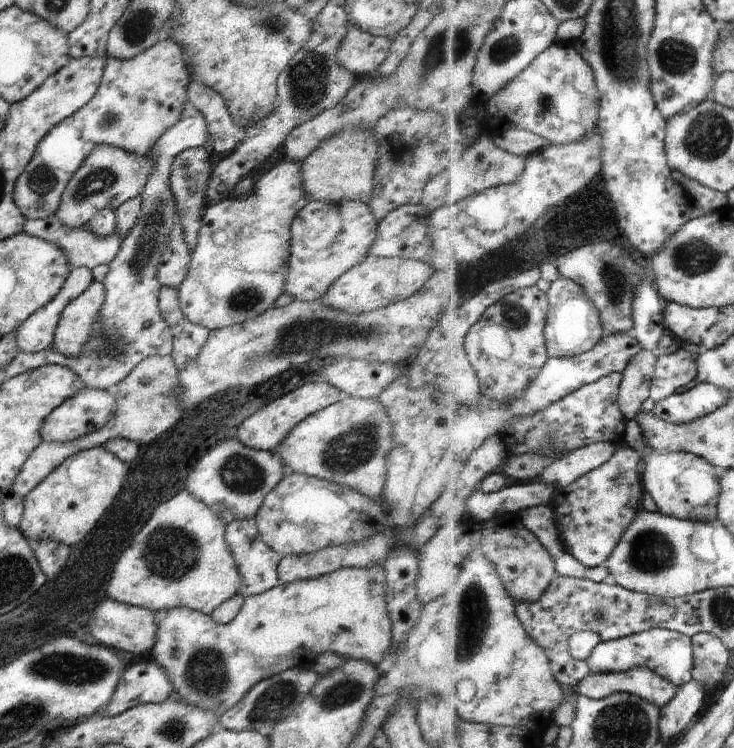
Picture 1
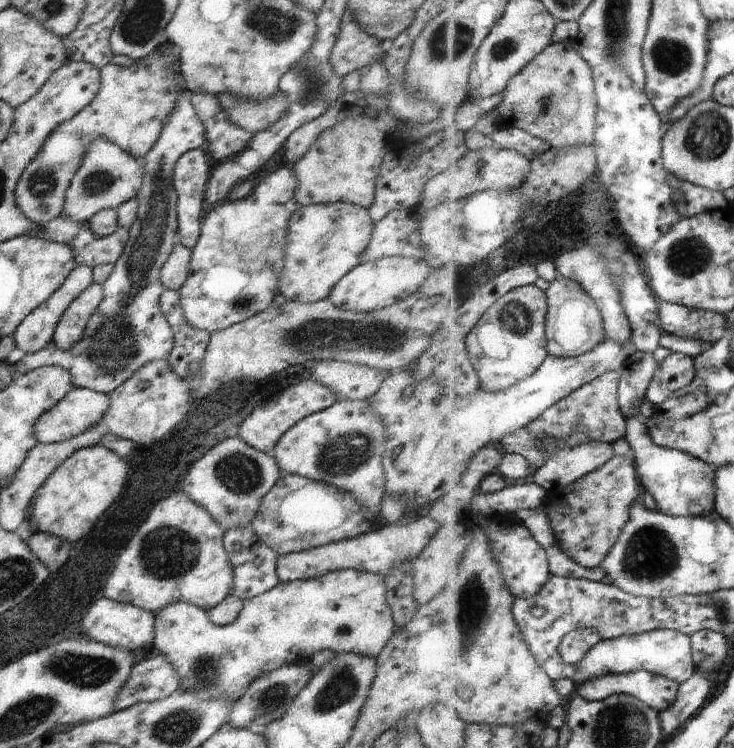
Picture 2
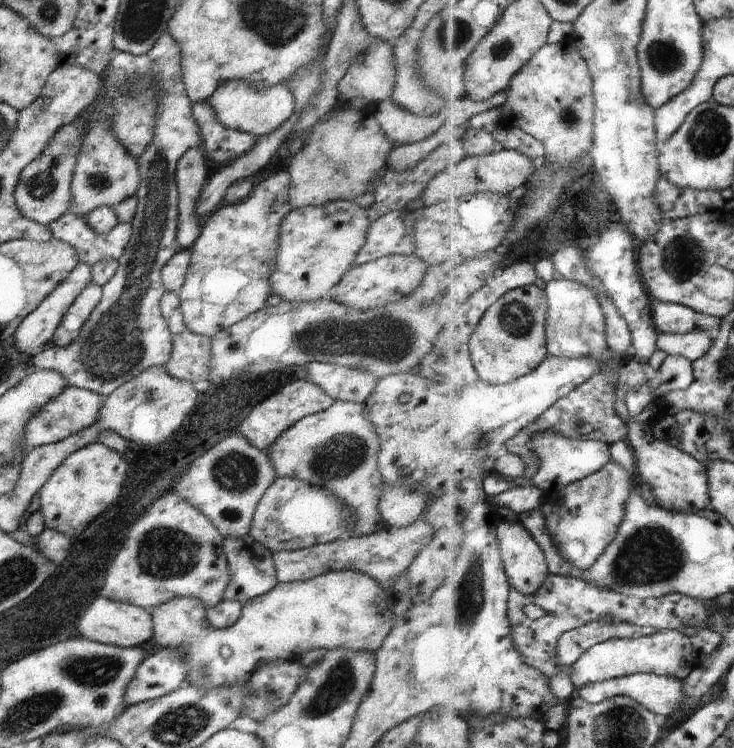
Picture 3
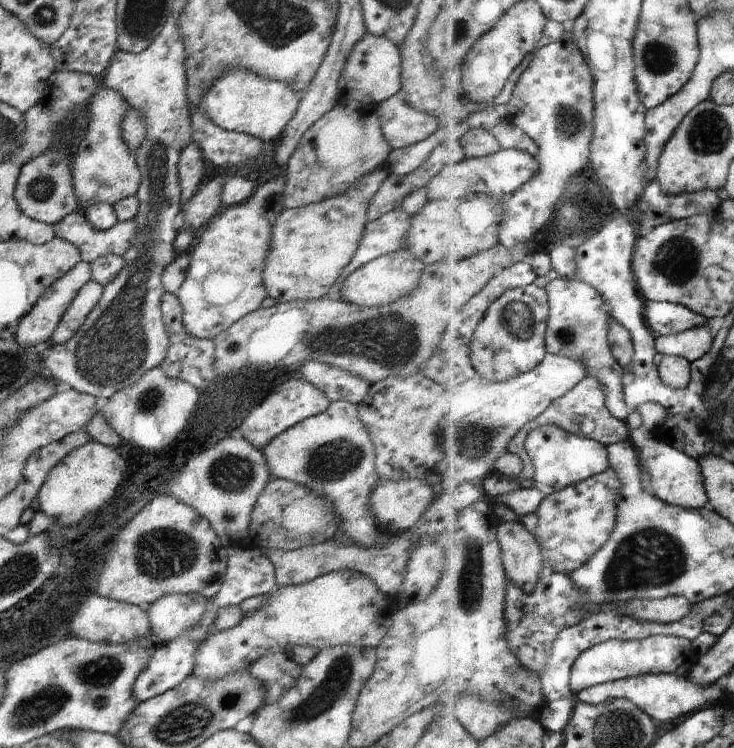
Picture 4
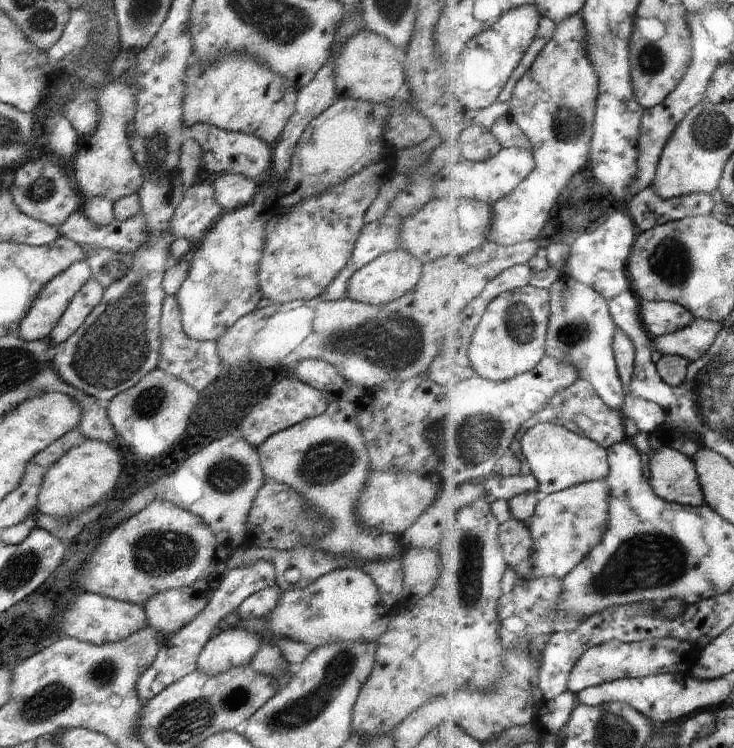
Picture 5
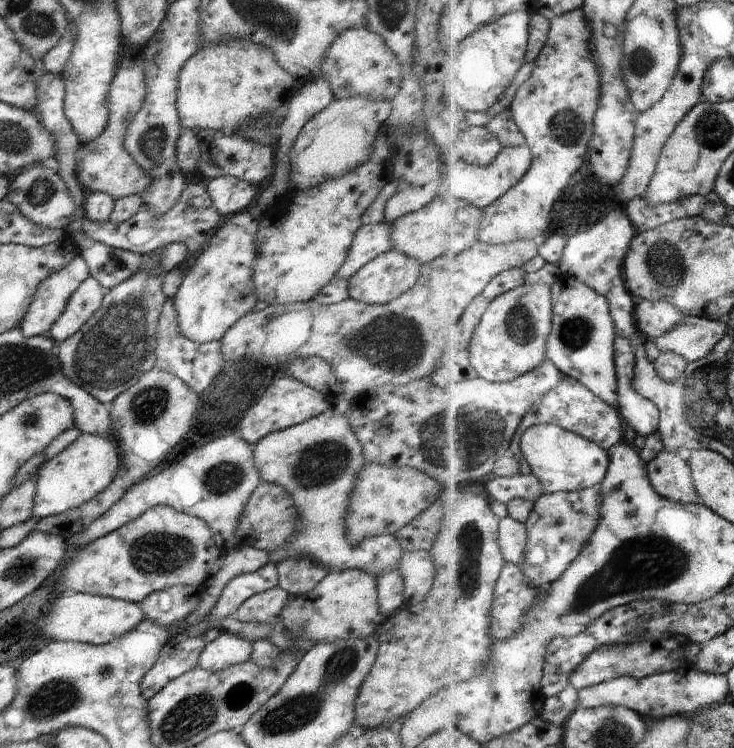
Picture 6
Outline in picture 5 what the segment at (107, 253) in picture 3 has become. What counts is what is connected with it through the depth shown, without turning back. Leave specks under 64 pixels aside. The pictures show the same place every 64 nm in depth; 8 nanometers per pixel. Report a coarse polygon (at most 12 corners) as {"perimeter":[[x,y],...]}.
{"perimeter":[[79,210],[56,230],[83,254],[148,244],[141,213],[98,226]]}

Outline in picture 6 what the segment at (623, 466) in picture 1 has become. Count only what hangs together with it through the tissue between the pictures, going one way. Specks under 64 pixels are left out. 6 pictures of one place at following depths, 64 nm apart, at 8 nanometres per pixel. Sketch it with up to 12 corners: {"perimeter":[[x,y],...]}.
{"perimeter":[[601,489],[544,494],[526,582],[556,582],[599,526]]}

